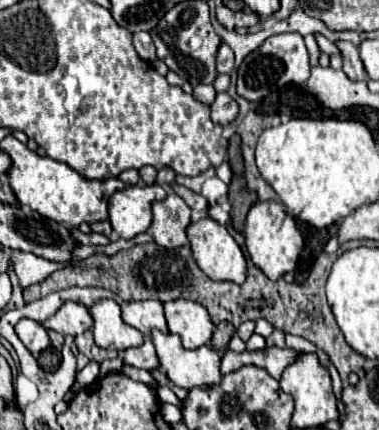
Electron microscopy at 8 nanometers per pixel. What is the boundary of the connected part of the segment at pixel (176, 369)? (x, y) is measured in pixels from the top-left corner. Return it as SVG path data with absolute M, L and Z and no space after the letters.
M154 329L150 333L150 339L156 347L156 355L158 355L158 361L160 361L160 369L168 375L168 379L178 385L178 387L184 387L184 389L192 389L192 387L212 387L216 383L220 383L222 375L220 375L220 355L210 349L208 345L202 345L198 349L184 349L178 335L174 333L162 333L158 329Z

